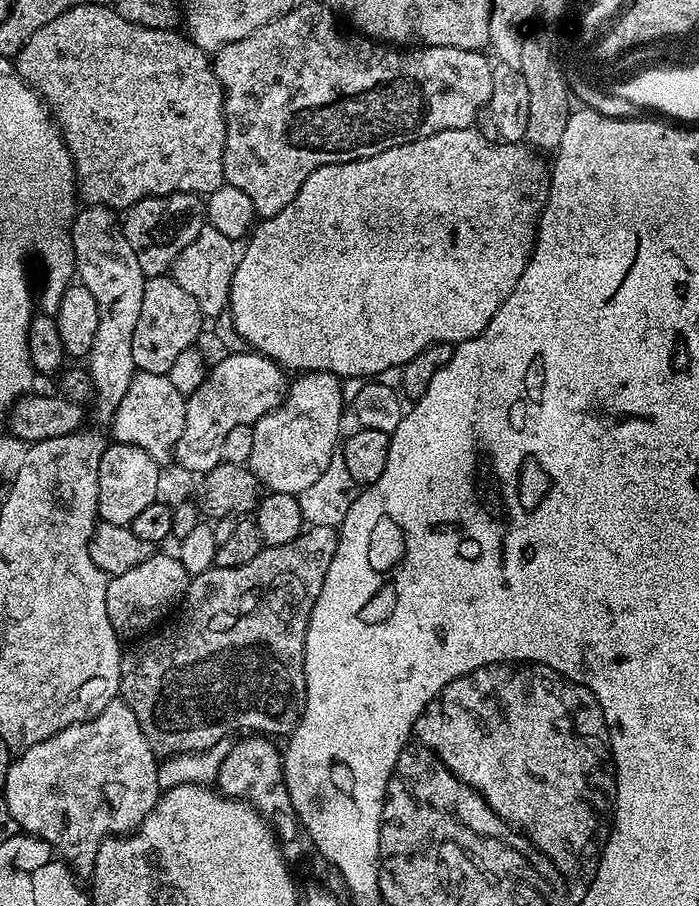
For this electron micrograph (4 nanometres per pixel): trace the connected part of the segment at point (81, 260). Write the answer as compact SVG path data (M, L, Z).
M103 204L84 206L77 211L72 220L72 245L76 266L75 275L79 283L94 294L94 302L98 304L98 330L94 333L94 346L88 351L86 369L92 380L94 401L96 400L96 416L104 422L111 421L118 402L122 402L122 394L135 378L138 369L134 366L134 326L138 326L138 314L142 314L142 298L144 297L144 281L146 279L142 266L138 266L138 258L134 258L134 249L126 242L126 234L113 209Z

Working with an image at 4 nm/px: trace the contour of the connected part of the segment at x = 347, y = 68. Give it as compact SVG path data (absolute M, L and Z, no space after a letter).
M300 2L286 14L282 14L271 20L266 26L254 30L254 34L216 49L211 57L212 69L224 91L224 121L226 122L224 178L227 184L242 190L242 194L246 194L246 198L250 198L250 202L254 202L257 217L271 218L274 214L278 214L278 210L286 210L286 206L290 206L290 202L294 202L294 194L298 194L298 190L302 190L302 182L306 182L306 178L310 178L310 174L314 174L314 170L318 170L322 166L370 158L374 154L382 154L382 150L390 150L394 146L403 144L413 144L415 140L421 140L430 134L438 134L442 130L471 128L478 110L488 106L490 89L494 86L492 77L494 64L492 60L490 62L484 57L483 51L458 50L446 46L437 48L412 46L400 51L363 34L353 34L351 31L343 32L336 23L338 23L337 17L324 3L304 4L304 2Z

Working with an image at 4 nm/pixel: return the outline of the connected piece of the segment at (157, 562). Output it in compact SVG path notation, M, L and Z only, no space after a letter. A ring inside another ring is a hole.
M154 554L146 562L134 566L134 570L111 577L106 590L106 614L110 614L110 626L124 638L139 637L155 629L161 623L159 620L183 601L189 583L190 575L176 554Z

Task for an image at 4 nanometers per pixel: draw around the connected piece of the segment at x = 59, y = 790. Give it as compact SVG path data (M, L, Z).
M120 698L112 700L110 706L106 706L106 710L99 712L92 720L83 720L81 724L66 726L64 730L58 730L58 734L54 734L34 746L23 749L17 756L20 757L17 760L15 757L8 765L6 786L2 790L2 799L6 802L6 806L10 806L10 814L14 814L14 822L18 822L21 833L37 836L39 840L45 840L47 844L51 844L58 853L59 859L75 869L77 873L91 873L92 863L98 854L98 846L101 842L113 836L122 836L135 832L136 827L152 813L154 806L160 801L162 795L162 790L158 786L158 774L156 773L158 767L157 754L150 746L146 734L142 734L142 726L138 726L138 718L134 718L134 710L130 710L130 706Z

